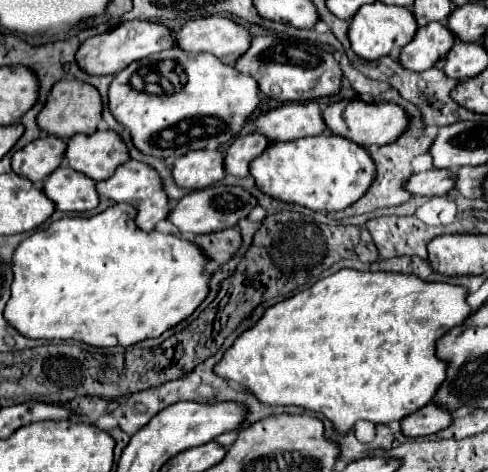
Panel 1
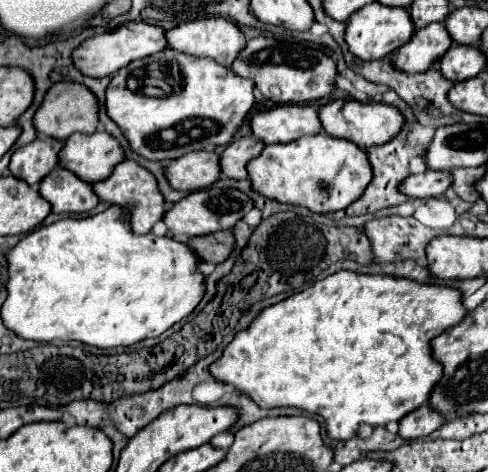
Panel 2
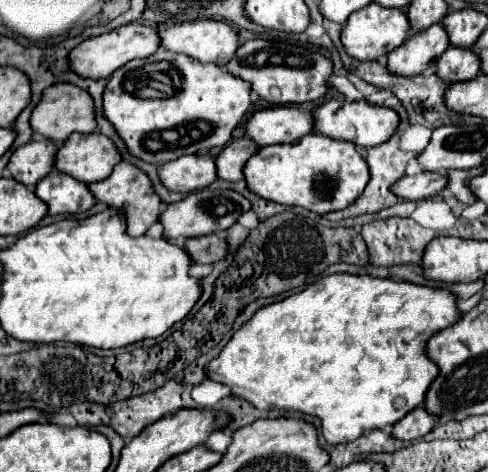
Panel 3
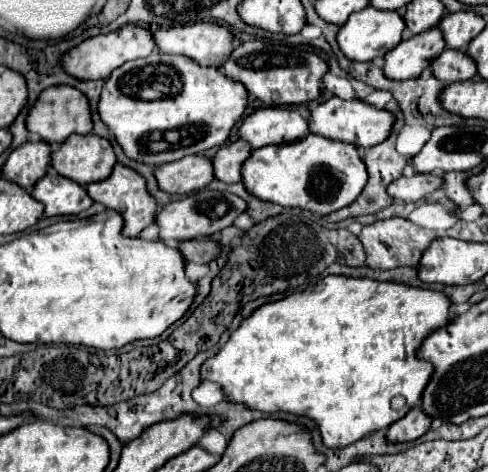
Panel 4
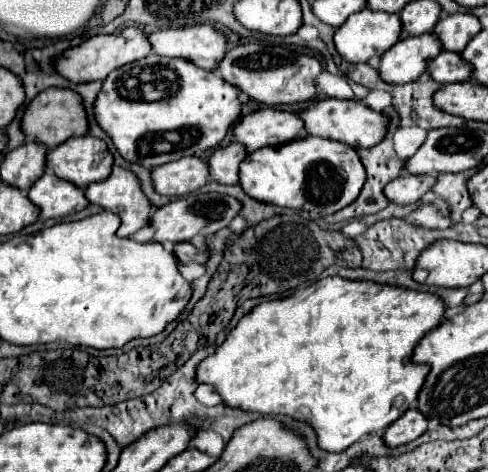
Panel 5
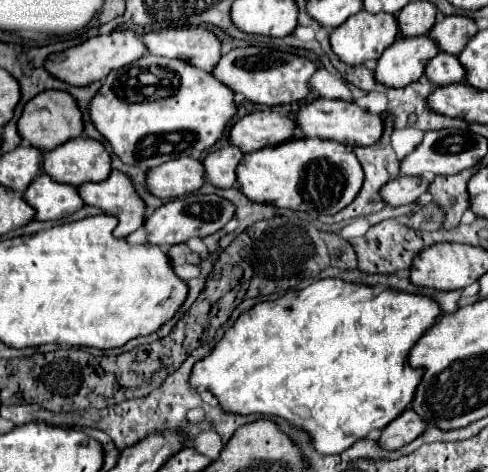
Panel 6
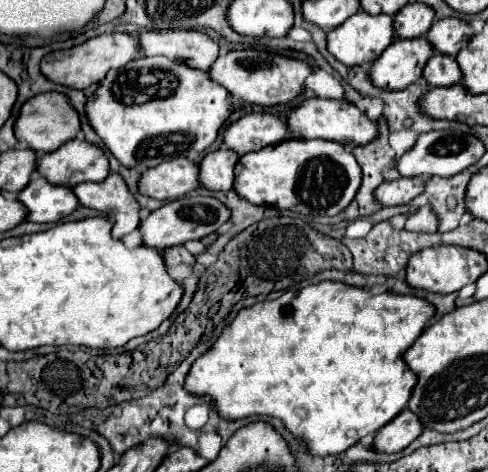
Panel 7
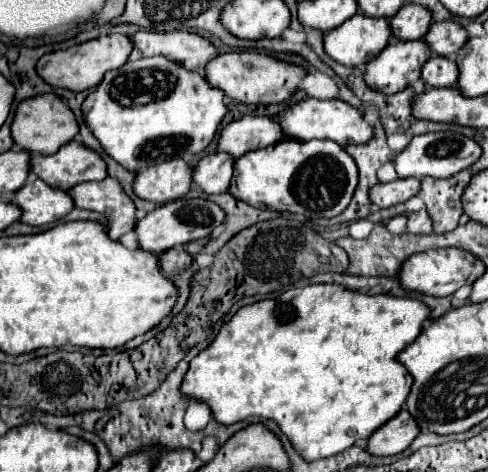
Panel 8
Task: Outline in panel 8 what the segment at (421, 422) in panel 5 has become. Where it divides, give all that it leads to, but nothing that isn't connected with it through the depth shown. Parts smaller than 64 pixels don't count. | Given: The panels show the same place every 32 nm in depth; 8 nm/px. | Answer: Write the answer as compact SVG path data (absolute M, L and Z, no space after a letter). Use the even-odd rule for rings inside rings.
M402 408L396 414L396 418L392 418L388 424L382 424L370 436L366 452L372 456L394 456L404 452L416 436L418 436L418 424L408 414L408 410Z

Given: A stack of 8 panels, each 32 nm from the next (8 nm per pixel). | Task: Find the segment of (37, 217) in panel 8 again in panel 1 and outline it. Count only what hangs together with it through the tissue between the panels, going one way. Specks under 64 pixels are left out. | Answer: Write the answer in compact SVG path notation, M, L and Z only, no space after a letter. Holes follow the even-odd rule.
M66 164L58 166L44 182L42 192L54 202L60 212L86 212L98 206L96 182Z

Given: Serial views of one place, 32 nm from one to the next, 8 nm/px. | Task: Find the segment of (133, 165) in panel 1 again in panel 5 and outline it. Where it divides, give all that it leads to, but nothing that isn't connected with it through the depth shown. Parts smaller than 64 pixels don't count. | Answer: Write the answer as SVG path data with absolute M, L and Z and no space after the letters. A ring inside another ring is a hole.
M114 168L106 180L88 184L84 188L84 196L90 204L120 216L122 224L116 234L122 238L128 238L142 226L148 226L152 206L142 194L136 176L128 170Z

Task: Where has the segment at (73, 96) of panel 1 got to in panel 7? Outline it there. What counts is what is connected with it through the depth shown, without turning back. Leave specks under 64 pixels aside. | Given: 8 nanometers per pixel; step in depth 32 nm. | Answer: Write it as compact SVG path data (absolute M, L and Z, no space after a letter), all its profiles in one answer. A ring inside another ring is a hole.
M44 92L44 94L38 94L38 96L26 100L22 104L22 108L20 108L20 114L18 114L16 122L14 122L14 136L16 136L16 140L20 144L24 144L26 148L38 152L38 154L54 152L64 142L72 140L78 132L80 132L78 114L68 104L66 96L58 94L58 92Z

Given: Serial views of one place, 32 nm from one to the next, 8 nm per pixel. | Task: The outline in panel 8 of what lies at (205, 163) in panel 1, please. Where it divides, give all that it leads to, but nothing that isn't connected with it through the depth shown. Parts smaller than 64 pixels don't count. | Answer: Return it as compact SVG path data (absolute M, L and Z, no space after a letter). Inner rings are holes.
M170 160L164 164L140 170L132 182L138 198L148 202L170 202L182 198L192 188L192 166L184 160Z

